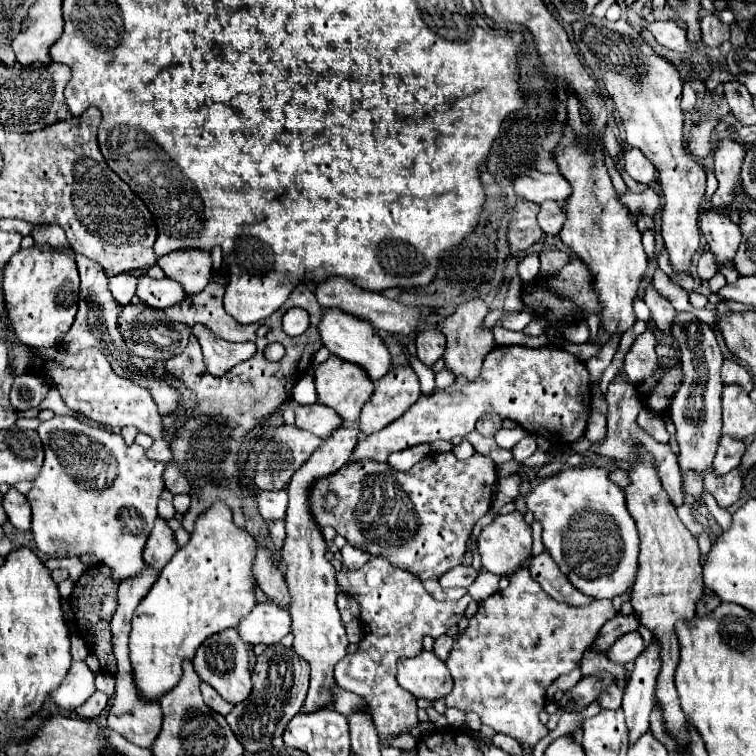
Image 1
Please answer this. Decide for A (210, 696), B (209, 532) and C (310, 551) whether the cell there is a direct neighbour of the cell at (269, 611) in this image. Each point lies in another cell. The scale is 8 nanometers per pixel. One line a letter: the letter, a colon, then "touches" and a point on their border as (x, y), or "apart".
A: apart
B: touches (246, 615)
C: touches (291, 621)

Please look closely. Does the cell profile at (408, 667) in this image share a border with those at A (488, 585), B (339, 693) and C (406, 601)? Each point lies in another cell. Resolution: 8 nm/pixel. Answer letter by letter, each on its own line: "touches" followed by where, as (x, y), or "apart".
A: apart
B: apart
C: touches (395, 673)

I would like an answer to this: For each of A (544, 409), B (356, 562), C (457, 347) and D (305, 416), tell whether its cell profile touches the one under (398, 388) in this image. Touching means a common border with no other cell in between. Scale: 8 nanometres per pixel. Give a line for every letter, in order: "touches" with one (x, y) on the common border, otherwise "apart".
A: touches (394, 421)
B: apart
C: apart
D: apart

